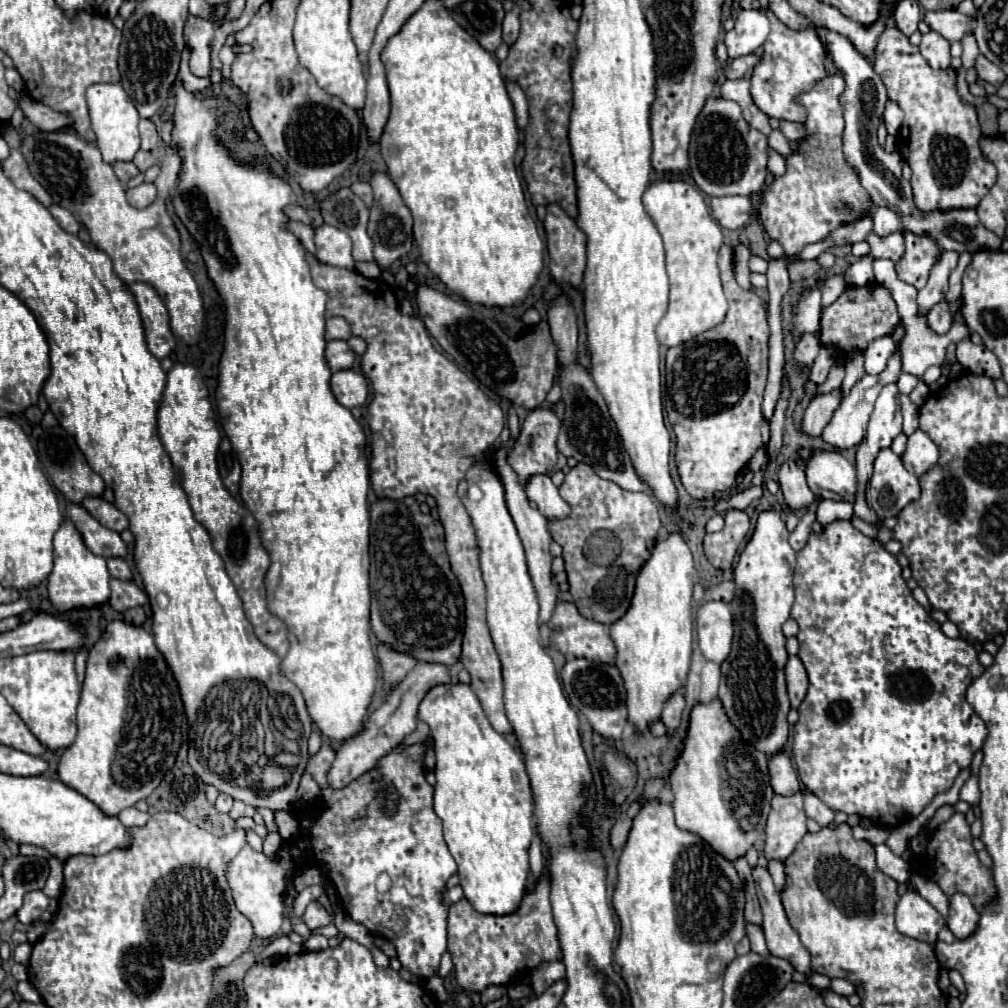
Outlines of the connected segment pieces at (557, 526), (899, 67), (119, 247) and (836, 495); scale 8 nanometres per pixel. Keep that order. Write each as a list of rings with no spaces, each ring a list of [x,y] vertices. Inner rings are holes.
[[[577,463],[559,487],[561,497],[573,507],[571,515],[561,521],[549,521],[549,531],[553,539],[563,547],[565,571],[569,579],[569,591],[579,613],[603,625],[619,621],[633,599],[635,579],[643,563],[651,557],[651,547],[655,545],[657,531],[661,527],[659,511],[655,501],[647,491],[625,491],[609,479],[601,479],[587,463]],[[599,529],[609,529],[621,541],[621,553],[609,567],[599,567],[589,563],[583,555],[583,545],[587,537]]]
[[[889,3],[889,19],[875,51],[875,73],[883,79],[887,95],[895,99],[905,111],[901,133],[897,135],[899,151],[909,163],[913,177],[913,203],[917,209],[951,211],[951,209],[975,209],[987,195],[997,179],[997,169],[983,157],[979,149],[981,127],[977,111],[965,105],[955,87],[955,71],[931,69],[919,53],[919,47],[911,45],[893,21],[895,3]]]
[[[39,131],[37,135],[29,135],[23,139],[21,153],[29,163],[31,175],[51,193],[51,197],[61,207],[71,209],[77,221],[89,231],[93,245],[111,257],[113,269],[121,281],[149,283],[159,293],[169,311],[171,331],[175,337],[179,337],[185,345],[197,345],[205,323],[203,301],[193,275],[183,263],[179,231],[165,205],[181,165],[177,145],[167,147],[160,174],[154,181],[157,199],[145,209],[135,209],[127,203],[125,189],[115,177],[113,167],[101,159],[99,147],[79,139],[79,135],[71,131]]]
[[[801,447],[799,457],[805,459],[807,483],[815,495],[833,501],[855,501],[855,467],[839,451]]]

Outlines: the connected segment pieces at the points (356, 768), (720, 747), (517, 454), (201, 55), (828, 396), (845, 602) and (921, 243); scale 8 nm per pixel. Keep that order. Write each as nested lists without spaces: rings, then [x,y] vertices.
[[[417,663],[415,669],[409,671],[407,677],[391,691],[389,699],[377,711],[373,711],[373,715],[369,717],[363,733],[359,733],[357,737],[345,741],[341,745],[341,749],[335,753],[335,761],[331,763],[331,769],[327,773],[329,787],[331,789],[347,787],[351,781],[355,781],[361,775],[365,775],[367,771],[371,771],[375,767],[375,763],[383,755],[387,755],[391,749],[401,745],[403,737],[415,731],[419,703],[423,701],[423,697],[427,695],[427,691],[431,687],[441,685],[441,683],[449,683],[449,673],[447,673],[445,665],[439,665],[439,663]]]
[[[713,699],[707,705],[699,703],[697,707],[693,707],[685,749],[677,759],[675,769],[671,771],[671,791],[675,795],[673,811],[677,827],[705,839],[727,861],[743,857],[763,835],[773,797],[767,771],[767,755],[761,751],[753,751],[753,747],[749,747],[749,743],[745,743],[741,735],[733,731],[733,725],[729,723],[729,717],[725,715],[719,699]]]
[[[535,409],[531,411],[525,421],[523,421],[523,427],[521,427],[521,433],[519,437],[515,439],[513,447],[509,449],[509,455],[507,455],[507,461],[509,465],[513,467],[513,471],[517,473],[519,477],[519,483],[525,485],[533,475],[539,475],[539,473],[551,473],[555,463],[557,463],[557,447],[555,447],[555,441],[557,441],[557,433],[559,433],[559,419],[555,417],[555,413],[551,409]]]
[[[189,17],[185,25],[185,43],[191,47],[189,69],[197,77],[207,77],[211,69],[211,41],[215,25],[207,19]]]
[[[835,389],[831,393],[823,393],[823,395],[817,395],[807,411],[805,411],[805,417],[803,417],[803,431],[807,435],[813,435],[813,437],[819,437],[821,431],[827,427],[827,423],[831,421],[833,413],[837,411],[839,403],[843,401],[843,391],[841,389]]]
[[[835,521],[835,523],[827,525],[823,533],[819,533],[819,535],[817,535],[817,533],[811,533],[809,543],[797,553],[797,567],[795,567],[795,575],[793,575],[793,585],[795,585],[795,603],[793,603],[793,609],[791,609],[791,617],[799,623],[799,635],[797,635],[797,639],[799,639],[799,659],[803,661],[803,665],[805,665],[805,669],[807,669],[807,675],[809,675],[809,691],[807,691],[807,697],[803,699],[803,703],[801,703],[799,709],[797,709],[797,711],[799,711],[799,721],[795,723],[795,735],[793,735],[793,757],[795,757],[795,763],[797,763],[797,771],[799,771],[801,783],[805,785],[807,791],[815,793],[815,795],[817,795],[829,809],[833,809],[833,811],[843,811],[843,813],[847,813],[847,815],[855,813],[855,815],[861,815],[861,817],[867,817],[867,819],[873,819],[873,821],[883,819],[883,821],[889,823],[889,827],[895,827],[897,823],[903,823],[903,821],[909,821],[909,819],[917,817],[917,815],[933,801],[933,797],[935,797],[937,793],[945,793],[945,791],[953,785],[953,781],[955,781],[955,777],[959,775],[961,769],[969,767],[969,763],[971,763],[975,751],[979,751],[979,749],[983,747],[983,741],[985,741],[985,737],[987,737],[985,721],[975,713],[975,709],[973,709],[973,707],[967,703],[967,699],[965,699],[967,687],[973,683],[973,679],[977,679],[977,677],[985,671],[983,665],[981,665],[979,659],[977,659],[977,649],[975,649],[969,641],[965,641],[965,639],[961,639],[961,637],[949,639],[949,637],[941,631],[941,625],[913,599],[911,589],[907,587],[907,583],[905,583],[903,577],[901,577],[901,567],[899,567],[895,555],[887,553],[885,547],[883,547],[879,541],[875,541],[875,539],[863,535],[861,531],[857,531],[857,529],[851,525],[851,521]]]
[[[903,231],[903,239],[905,239],[905,253],[895,263],[897,277],[913,285],[915,289],[923,289],[933,265],[941,257],[941,247],[929,235],[915,235]]]

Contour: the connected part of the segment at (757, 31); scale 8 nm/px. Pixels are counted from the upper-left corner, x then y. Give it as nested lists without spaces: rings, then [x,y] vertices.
[[[741,11],[735,19],[735,27],[725,35],[725,45],[729,51],[729,57],[741,57],[759,51],[759,47],[765,43],[767,35],[771,31],[769,19],[757,11]]]

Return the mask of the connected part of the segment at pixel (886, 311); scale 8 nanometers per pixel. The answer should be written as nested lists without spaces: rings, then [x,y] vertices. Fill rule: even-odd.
[[[873,283],[865,287],[847,287],[841,293],[841,297],[833,305],[829,305],[823,313],[821,343],[827,347],[829,345],[837,347],[843,355],[851,351],[863,351],[869,341],[883,337],[883,335],[891,335],[893,327],[897,327],[899,321],[901,319],[897,313],[897,305],[891,293],[883,285]]]

